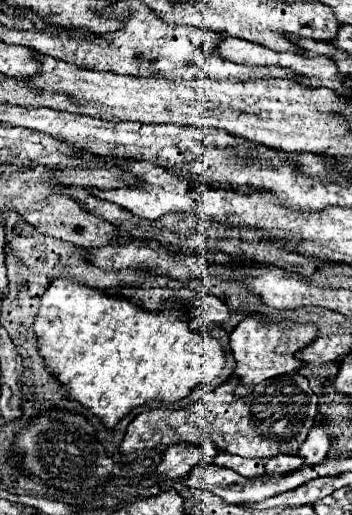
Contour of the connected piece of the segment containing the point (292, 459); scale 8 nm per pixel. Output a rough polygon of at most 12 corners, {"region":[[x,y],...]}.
{"region":[[277,454],[265,462],[267,474],[287,474],[301,466],[299,454]]}

